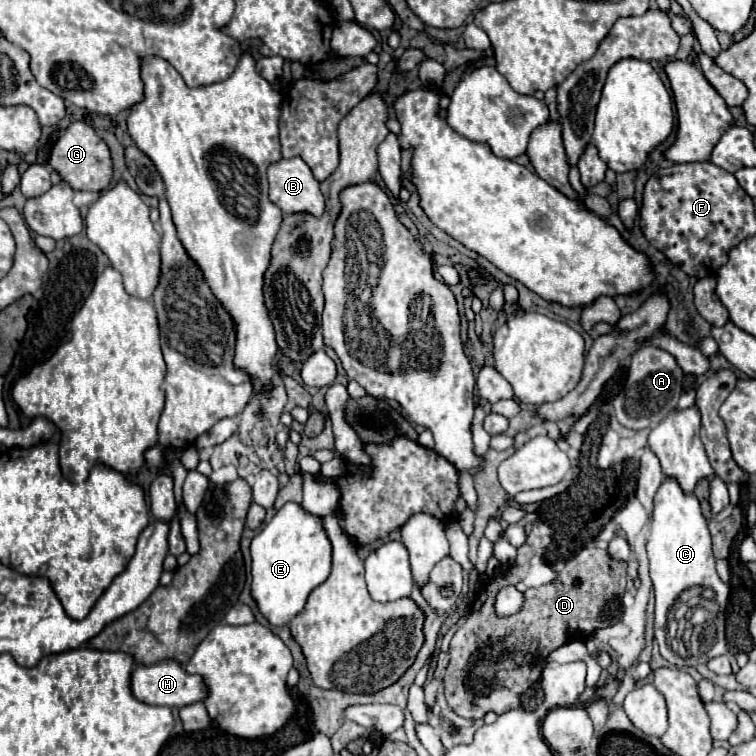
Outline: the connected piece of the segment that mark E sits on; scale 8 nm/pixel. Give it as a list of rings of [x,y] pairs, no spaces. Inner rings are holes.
[[[294,501],[278,509],[274,519],[252,539],[250,551],[252,551],[252,597],[256,599],[260,613],[272,625],[286,625],[290,619],[294,619],[304,609],[310,591],[324,583],[332,569],[332,547],[324,531],[322,519],[318,515],[308,513],[300,503]]]

